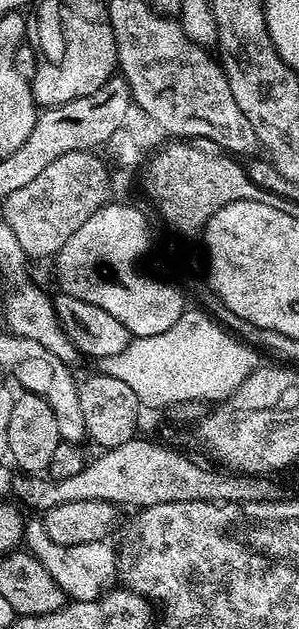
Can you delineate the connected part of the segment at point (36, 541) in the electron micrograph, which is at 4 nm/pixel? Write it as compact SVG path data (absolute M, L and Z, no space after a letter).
M29 520L25 526L24 543L27 550L49 569L67 596L75 601L93 601L107 592L119 576L119 554L109 540L92 540L90 543L62 545L50 535L43 520Z

